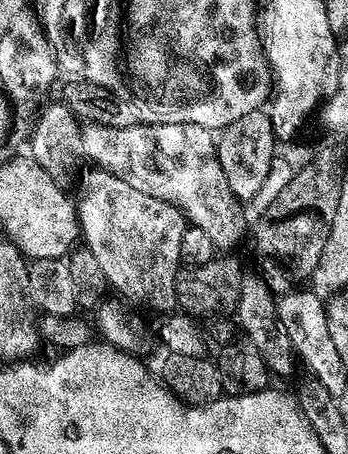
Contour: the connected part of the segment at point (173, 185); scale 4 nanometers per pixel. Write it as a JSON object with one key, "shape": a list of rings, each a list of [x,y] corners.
{"shape":[[[138,122],[134,126],[98,127],[89,125],[84,128],[85,155],[95,157],[100,168],[108,170],[127,181],[129,185],[148,196],[167,200],[169,204],[184,210],[188,222],[206,231],[216,250],[223,251],[235,246],[241,239],[245,229],[243,225],[242,202],[231,193],[231,185],[224,176],[223,167],[219,163],[216,136],[205,126],[191,122]]]}

